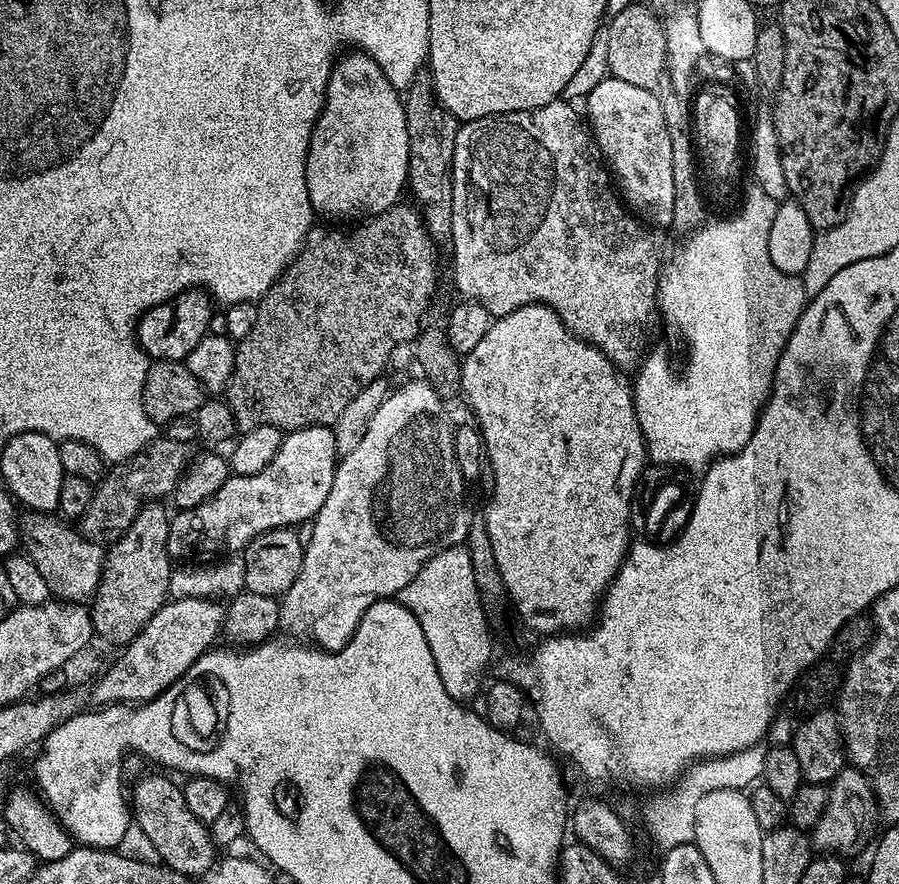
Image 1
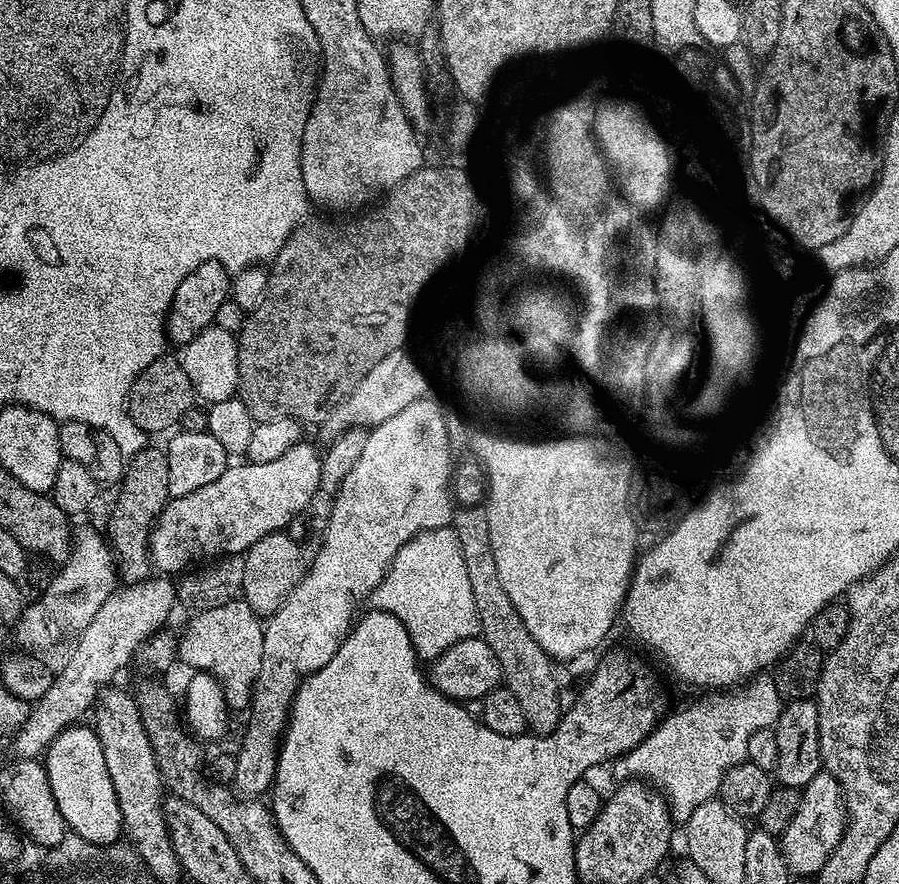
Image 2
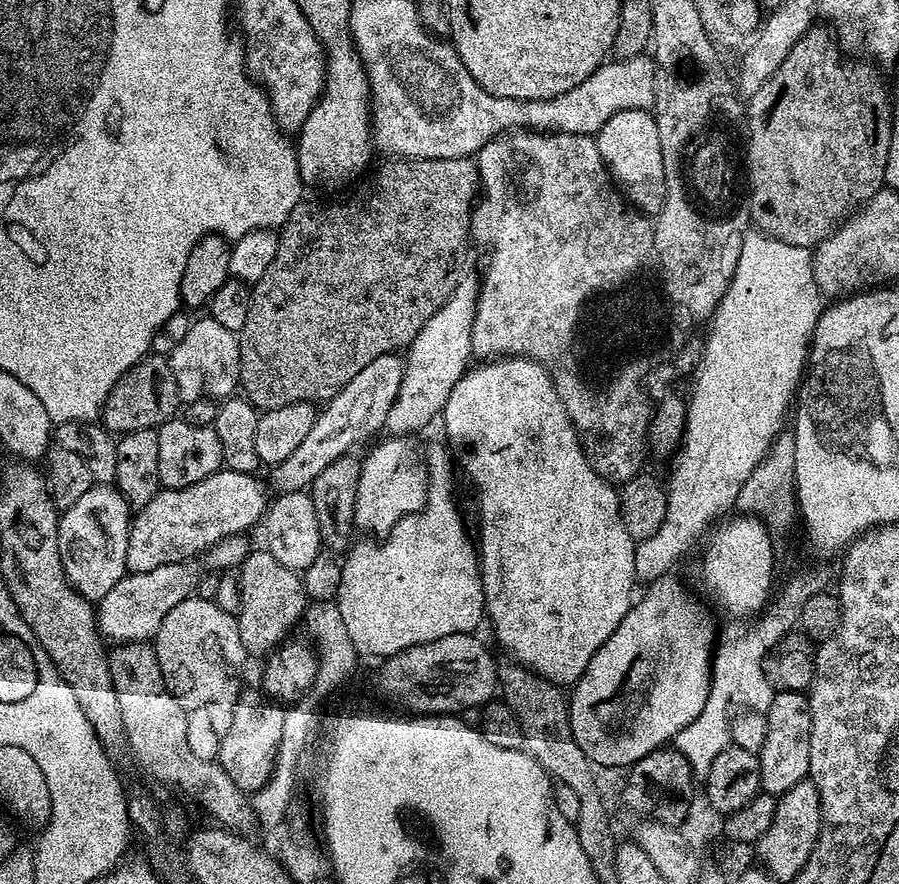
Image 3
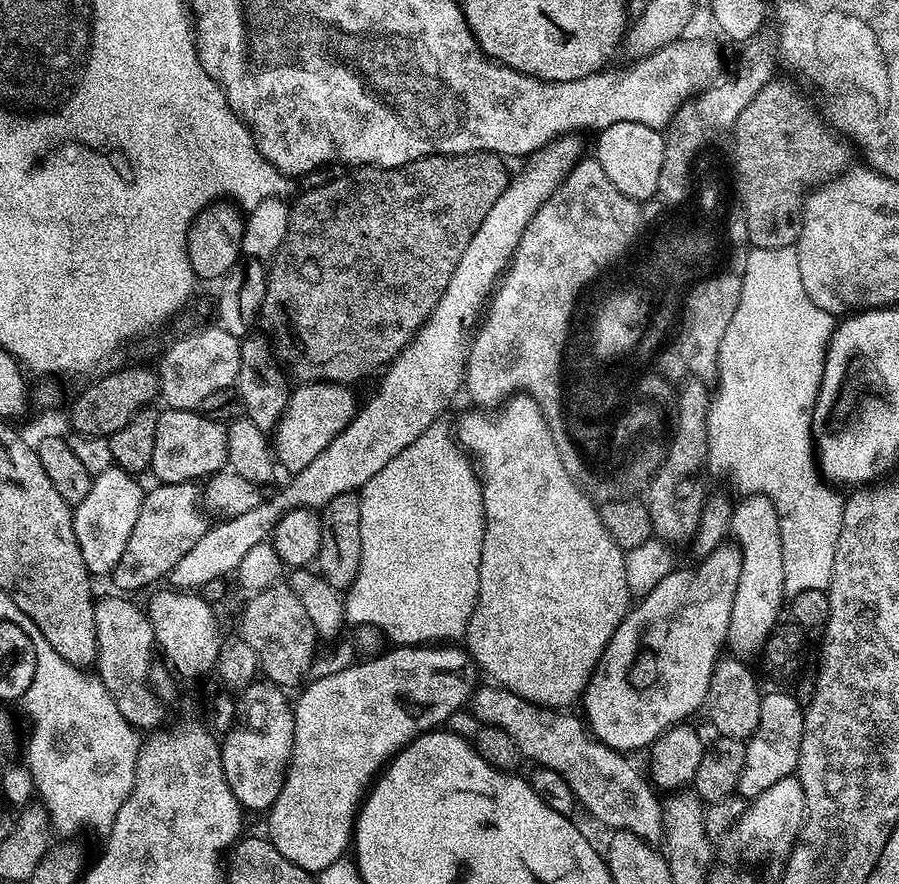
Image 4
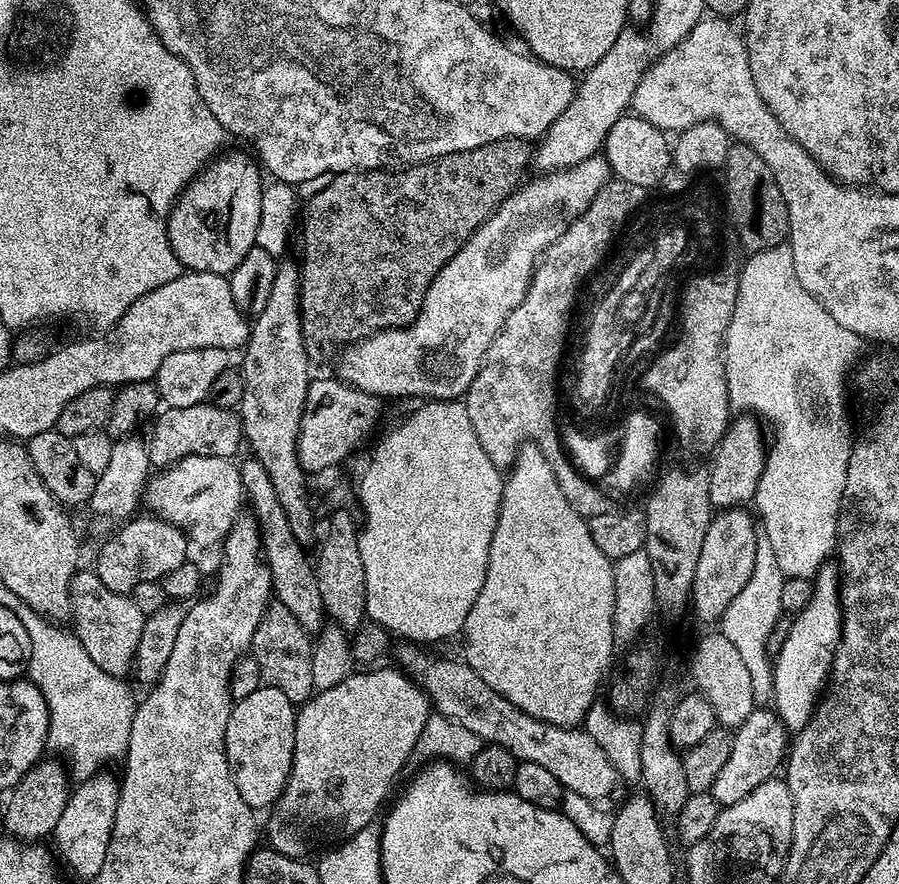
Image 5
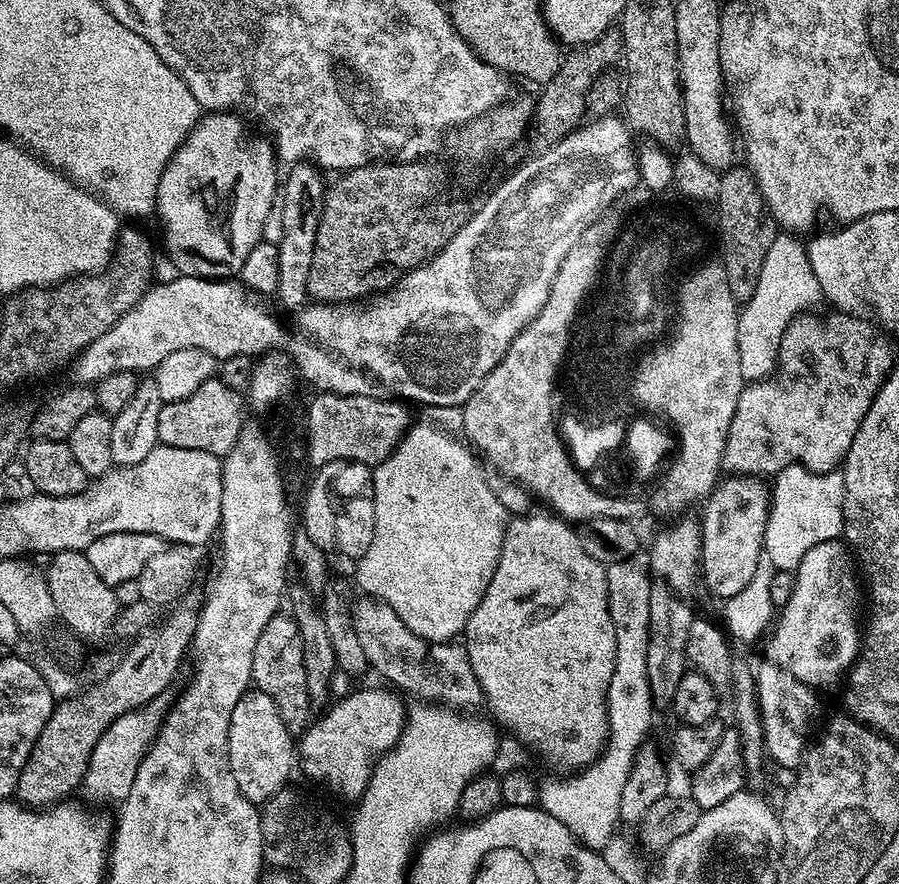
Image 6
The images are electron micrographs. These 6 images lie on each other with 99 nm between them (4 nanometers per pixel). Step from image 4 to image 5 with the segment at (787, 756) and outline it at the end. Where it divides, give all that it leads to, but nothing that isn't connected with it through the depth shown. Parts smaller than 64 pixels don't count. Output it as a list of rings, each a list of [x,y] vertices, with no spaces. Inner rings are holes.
[[[771,707],[752,709],[752,713],[735,729],[732,745],[730,746],[730,758],[722,765],[722,771],[718,778],[714,778],[711,786],[711,794],[721,806],[727,806],[734,802],[742,802],[750,790],[762,786],[762,782],[773,779],[776,772],[781,771],[786,760],[786,753],[790,747],[790,733],[784,727],[780,717]]]

